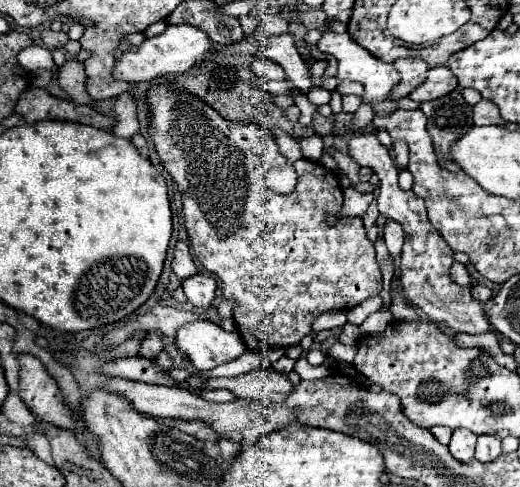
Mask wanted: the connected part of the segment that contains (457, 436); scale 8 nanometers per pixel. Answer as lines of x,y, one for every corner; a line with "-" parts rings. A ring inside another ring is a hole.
455,429
451,436
451,443
449,443
449,451
457,461
471,461
473,459
473,449
475,449
475,441
477,435
473,435
467,429

